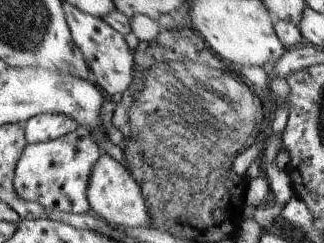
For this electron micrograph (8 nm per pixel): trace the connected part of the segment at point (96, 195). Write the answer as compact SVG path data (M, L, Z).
M100 153L92 166L85 191L89 208L108 224L119 224L123 227L147 227L147 196L141 192L140 186L133 180L130 172L108 153Z

